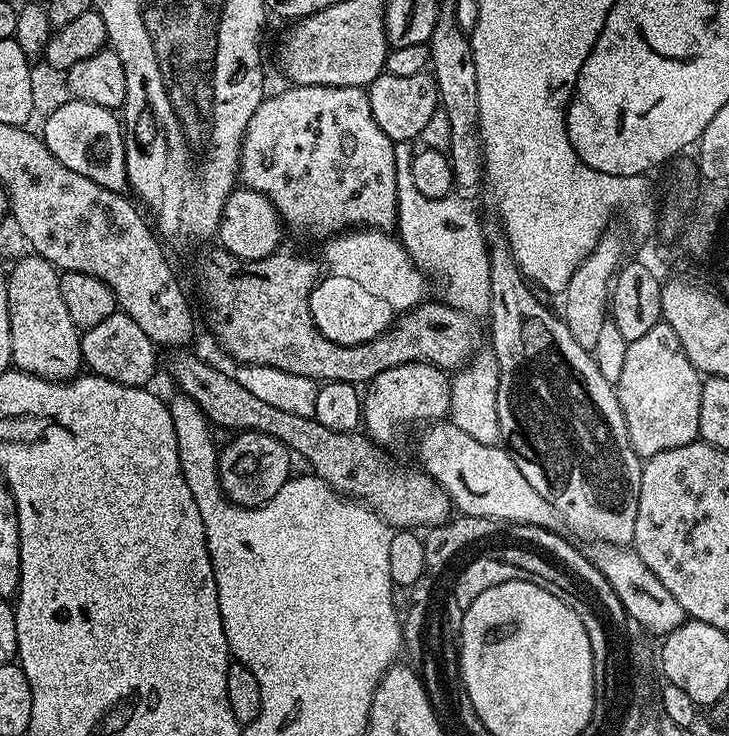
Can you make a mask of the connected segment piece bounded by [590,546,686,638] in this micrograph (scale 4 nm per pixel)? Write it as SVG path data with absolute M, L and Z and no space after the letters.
M604 546L596 551L600 552L592 552L591 560L613 587L614 594L621 600L627 619L632 624L634 622L638 627L653 632L657 638L669 636L684 624L686 613L682 606L676 601L674 594L670 594L670 590L666 590L666 586L662 586L662 582L654 578L646 562L642 562L635 550L628 546Z

